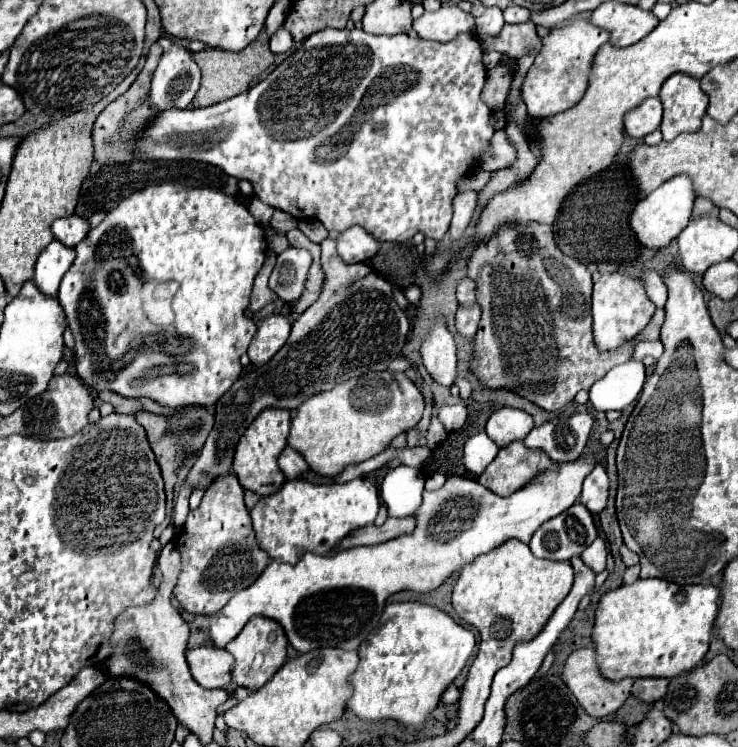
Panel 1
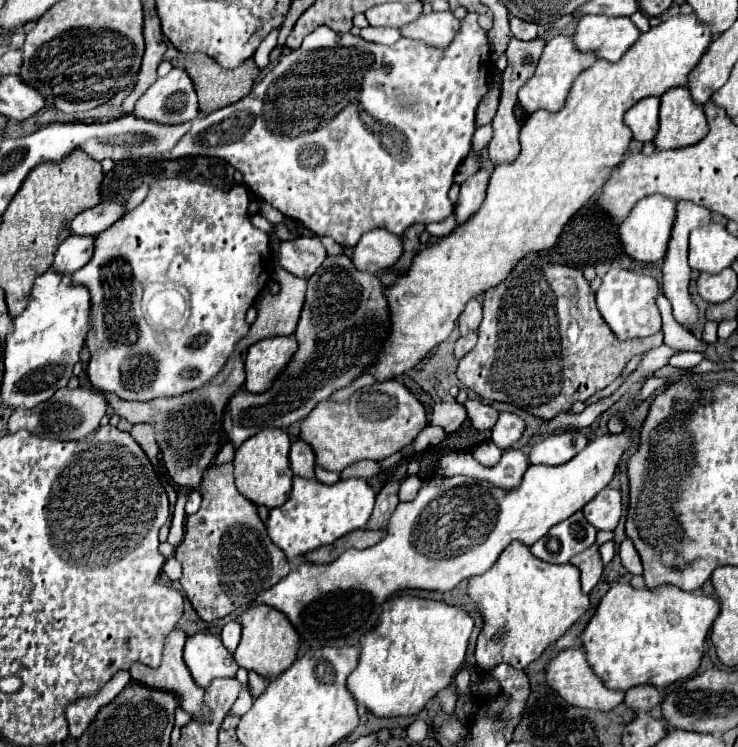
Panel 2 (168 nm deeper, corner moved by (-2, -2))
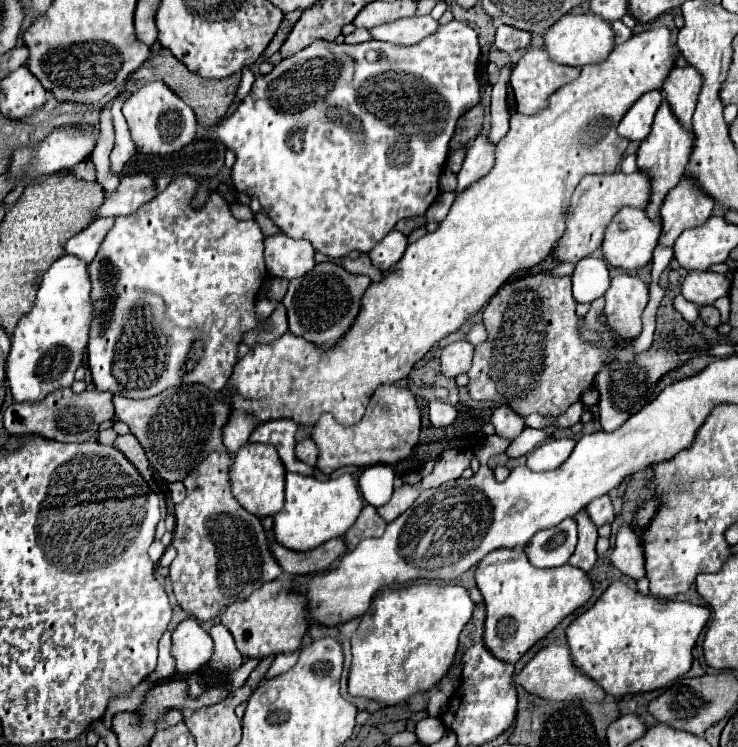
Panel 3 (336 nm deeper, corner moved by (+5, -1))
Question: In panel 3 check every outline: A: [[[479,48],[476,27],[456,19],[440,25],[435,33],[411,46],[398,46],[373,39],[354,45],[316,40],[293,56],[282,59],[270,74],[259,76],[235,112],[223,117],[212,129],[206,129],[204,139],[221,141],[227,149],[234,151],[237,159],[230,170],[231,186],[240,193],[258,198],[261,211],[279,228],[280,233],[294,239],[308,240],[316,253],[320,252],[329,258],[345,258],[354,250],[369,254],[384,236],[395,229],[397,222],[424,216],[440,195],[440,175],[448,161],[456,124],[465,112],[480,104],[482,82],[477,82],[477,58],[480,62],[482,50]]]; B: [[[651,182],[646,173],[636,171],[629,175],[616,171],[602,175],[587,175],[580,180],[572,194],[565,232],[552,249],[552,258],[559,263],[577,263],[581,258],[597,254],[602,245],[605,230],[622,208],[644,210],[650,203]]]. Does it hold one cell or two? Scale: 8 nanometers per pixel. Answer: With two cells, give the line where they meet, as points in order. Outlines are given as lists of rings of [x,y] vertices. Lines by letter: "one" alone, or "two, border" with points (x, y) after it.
A: one
B: one

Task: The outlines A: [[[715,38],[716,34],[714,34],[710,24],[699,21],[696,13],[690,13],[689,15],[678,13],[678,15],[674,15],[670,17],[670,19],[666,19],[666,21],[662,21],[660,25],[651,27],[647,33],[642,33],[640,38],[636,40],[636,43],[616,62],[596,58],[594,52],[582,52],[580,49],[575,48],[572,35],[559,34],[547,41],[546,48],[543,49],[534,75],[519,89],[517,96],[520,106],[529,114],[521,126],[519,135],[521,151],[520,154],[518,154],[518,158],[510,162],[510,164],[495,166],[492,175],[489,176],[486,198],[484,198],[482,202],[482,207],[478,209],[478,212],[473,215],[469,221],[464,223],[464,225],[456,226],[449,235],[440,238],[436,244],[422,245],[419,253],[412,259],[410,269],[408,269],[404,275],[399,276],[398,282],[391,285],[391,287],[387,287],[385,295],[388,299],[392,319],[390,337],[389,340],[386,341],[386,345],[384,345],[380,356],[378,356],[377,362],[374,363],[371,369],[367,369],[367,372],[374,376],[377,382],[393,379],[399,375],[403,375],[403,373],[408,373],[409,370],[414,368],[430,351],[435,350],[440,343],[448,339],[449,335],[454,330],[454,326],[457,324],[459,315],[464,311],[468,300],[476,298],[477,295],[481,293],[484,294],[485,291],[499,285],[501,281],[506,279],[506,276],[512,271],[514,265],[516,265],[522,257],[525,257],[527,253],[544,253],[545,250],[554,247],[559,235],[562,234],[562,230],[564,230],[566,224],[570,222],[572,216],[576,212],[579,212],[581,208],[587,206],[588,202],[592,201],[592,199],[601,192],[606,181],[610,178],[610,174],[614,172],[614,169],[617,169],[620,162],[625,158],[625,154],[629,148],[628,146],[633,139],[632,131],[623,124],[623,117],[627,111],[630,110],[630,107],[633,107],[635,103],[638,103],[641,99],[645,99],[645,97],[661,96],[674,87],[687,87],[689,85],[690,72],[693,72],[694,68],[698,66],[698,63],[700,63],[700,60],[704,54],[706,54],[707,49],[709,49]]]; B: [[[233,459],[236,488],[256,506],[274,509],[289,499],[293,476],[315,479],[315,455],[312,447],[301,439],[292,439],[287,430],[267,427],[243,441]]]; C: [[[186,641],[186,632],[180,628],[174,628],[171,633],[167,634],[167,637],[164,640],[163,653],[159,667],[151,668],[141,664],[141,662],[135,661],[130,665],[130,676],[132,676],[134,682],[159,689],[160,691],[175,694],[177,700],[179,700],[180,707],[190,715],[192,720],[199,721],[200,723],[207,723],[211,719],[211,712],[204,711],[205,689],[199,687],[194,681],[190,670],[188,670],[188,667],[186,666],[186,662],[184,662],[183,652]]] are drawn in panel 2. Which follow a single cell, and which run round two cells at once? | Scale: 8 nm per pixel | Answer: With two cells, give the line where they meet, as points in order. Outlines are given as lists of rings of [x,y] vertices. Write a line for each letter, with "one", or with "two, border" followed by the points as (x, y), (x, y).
A: two, border (596, 58), (573, 81), (565, 102), (558, 110), (539, 109), (529, 114)
B: two, border (292, 439), (288, 450), (288, 462), (293, 475)
C: one

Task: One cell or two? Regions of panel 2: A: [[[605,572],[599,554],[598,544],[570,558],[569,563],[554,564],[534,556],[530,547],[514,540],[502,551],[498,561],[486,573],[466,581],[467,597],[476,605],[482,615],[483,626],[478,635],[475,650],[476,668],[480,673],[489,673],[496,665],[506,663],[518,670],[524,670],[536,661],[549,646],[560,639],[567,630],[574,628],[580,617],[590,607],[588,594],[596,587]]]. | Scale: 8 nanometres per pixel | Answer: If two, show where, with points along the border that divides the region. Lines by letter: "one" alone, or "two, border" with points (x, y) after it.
A: two, border (569, 562), (579, 570), (580, 587), (587, 595)

